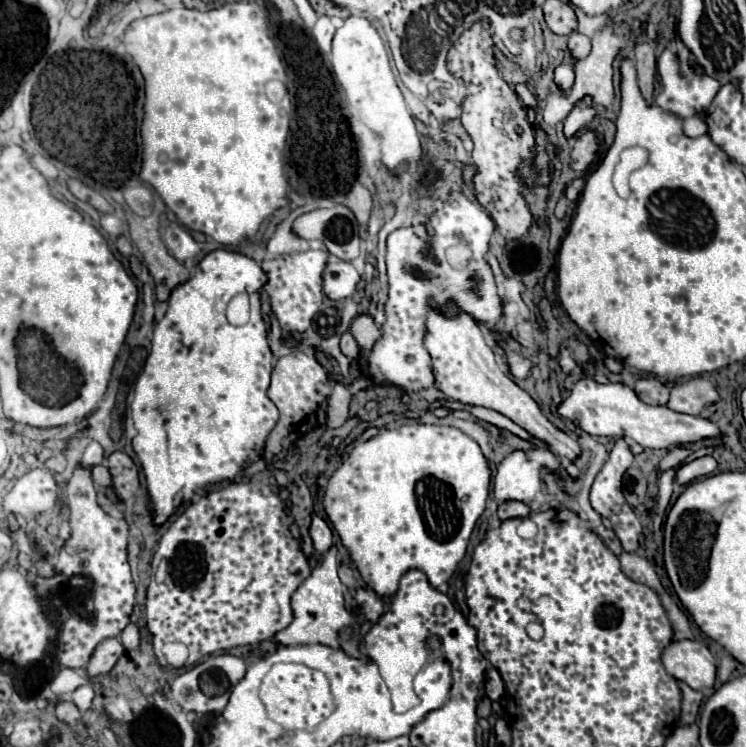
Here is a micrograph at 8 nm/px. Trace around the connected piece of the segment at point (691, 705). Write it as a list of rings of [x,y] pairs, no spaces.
[[[679,681],[678,685],[684,698],[682,698],[681,713],[677,724],[680,726],[692,724],[696,720],[696,716],[698,716],[700,704],[702,704],[702,692],[692,690],[684,682]]]

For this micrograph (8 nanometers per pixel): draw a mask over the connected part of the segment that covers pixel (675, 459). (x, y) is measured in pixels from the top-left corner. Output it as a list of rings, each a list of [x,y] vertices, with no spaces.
[[[674,448],[674,450],[670,450],[662,460],[660,460],[660,464],[658,464],[658,476],[662,474],[662,472],[666,472],[666,470],[670,470],[672,466],[678,466],[678,464],[682,464],[688,456],[690,456],[690,452],[692,450],[688,450],[688,448]]]

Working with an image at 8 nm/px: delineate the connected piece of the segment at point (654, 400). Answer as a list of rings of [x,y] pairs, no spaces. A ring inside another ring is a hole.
[[[640,378],[634,384],[634,392],[646,404],[664,406],[668,402],[670,388],[664,382],[660,382],[658,378]]]

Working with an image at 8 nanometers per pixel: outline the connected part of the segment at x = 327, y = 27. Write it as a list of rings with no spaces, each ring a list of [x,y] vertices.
[[[318,16],[318,22],[314,26],[314,38],[316,38],[316,44],[320,46],[320,50],[330,52],[334,32],[336,32],[334,22],[328,16]]]

